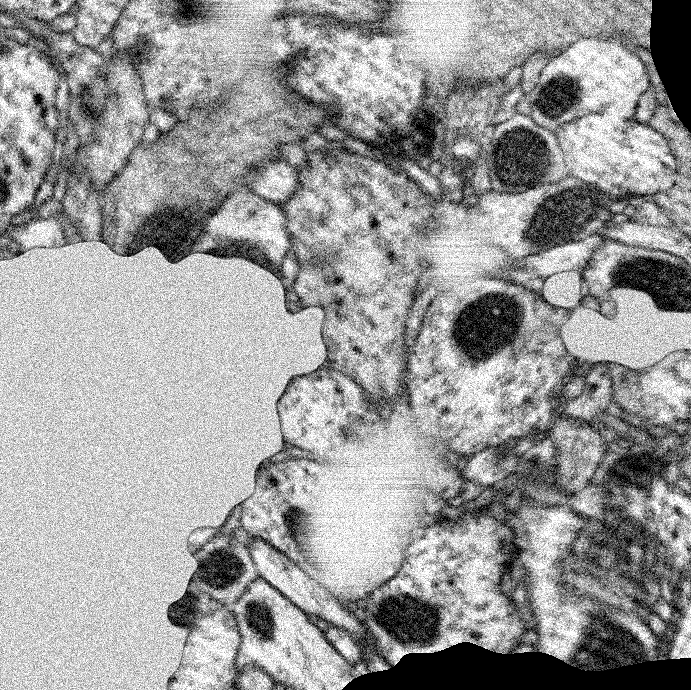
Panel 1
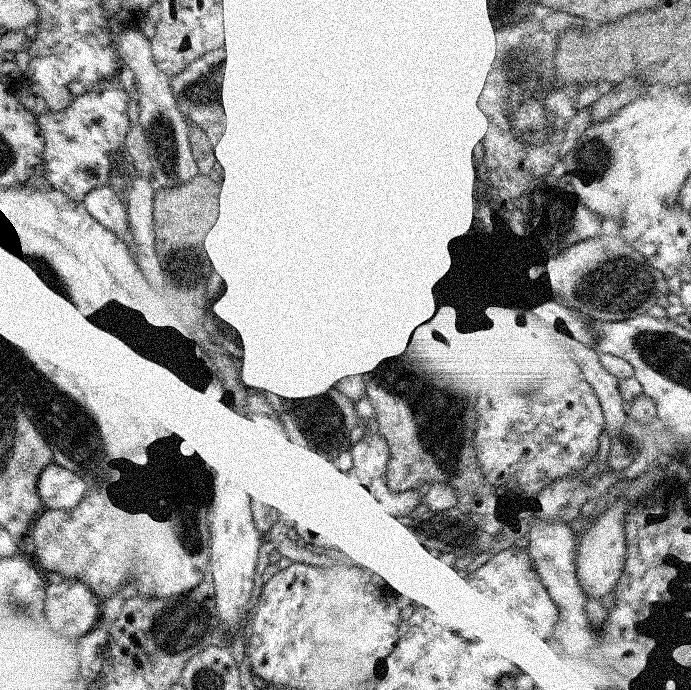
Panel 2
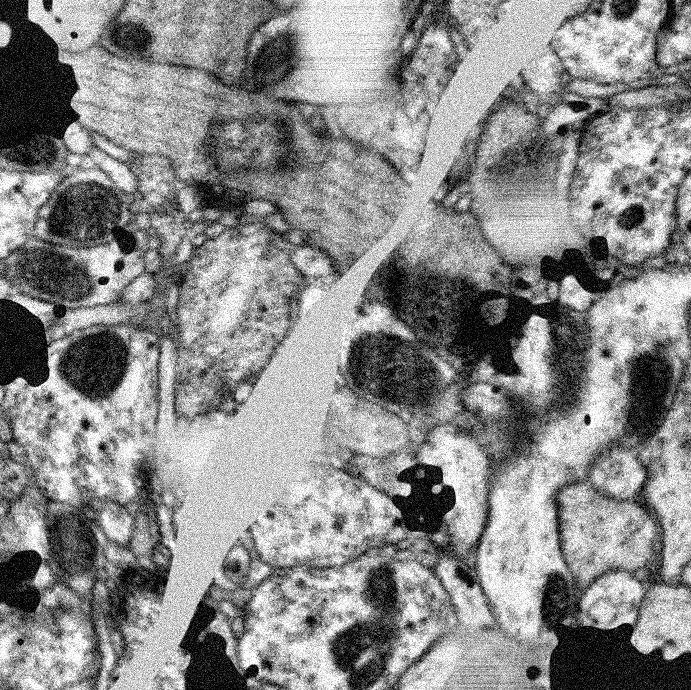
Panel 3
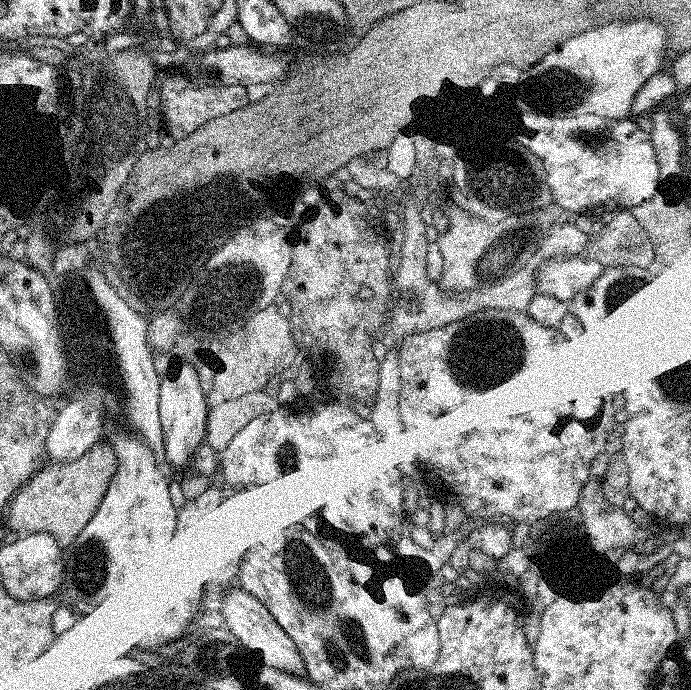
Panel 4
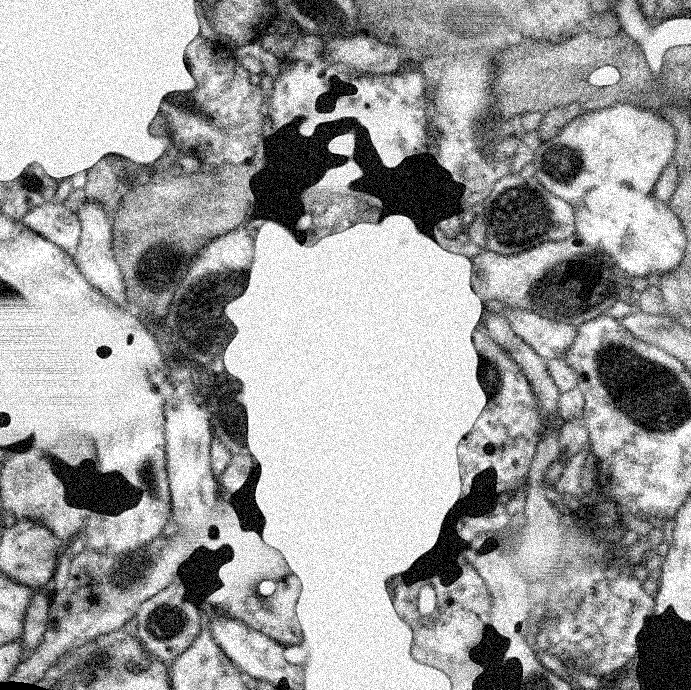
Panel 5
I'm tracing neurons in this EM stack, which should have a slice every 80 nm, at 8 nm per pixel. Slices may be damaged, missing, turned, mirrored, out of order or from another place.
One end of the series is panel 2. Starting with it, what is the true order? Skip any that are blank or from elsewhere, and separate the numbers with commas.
2, 5, 1, 3, 4

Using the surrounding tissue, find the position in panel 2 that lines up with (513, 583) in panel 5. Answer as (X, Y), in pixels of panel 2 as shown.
(577, 590)

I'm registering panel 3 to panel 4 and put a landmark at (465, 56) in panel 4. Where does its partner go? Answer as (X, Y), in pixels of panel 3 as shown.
(115, 112)

